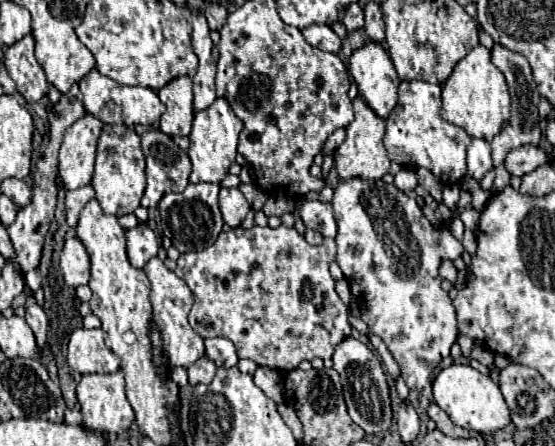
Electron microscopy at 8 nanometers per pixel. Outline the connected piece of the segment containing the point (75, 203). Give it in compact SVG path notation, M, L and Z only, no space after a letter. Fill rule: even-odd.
M92 185L74 189L74 191L66 191L66 223L70 227L76 227L78 223L78 215L84 209L84 205L94 199L94 189Z

